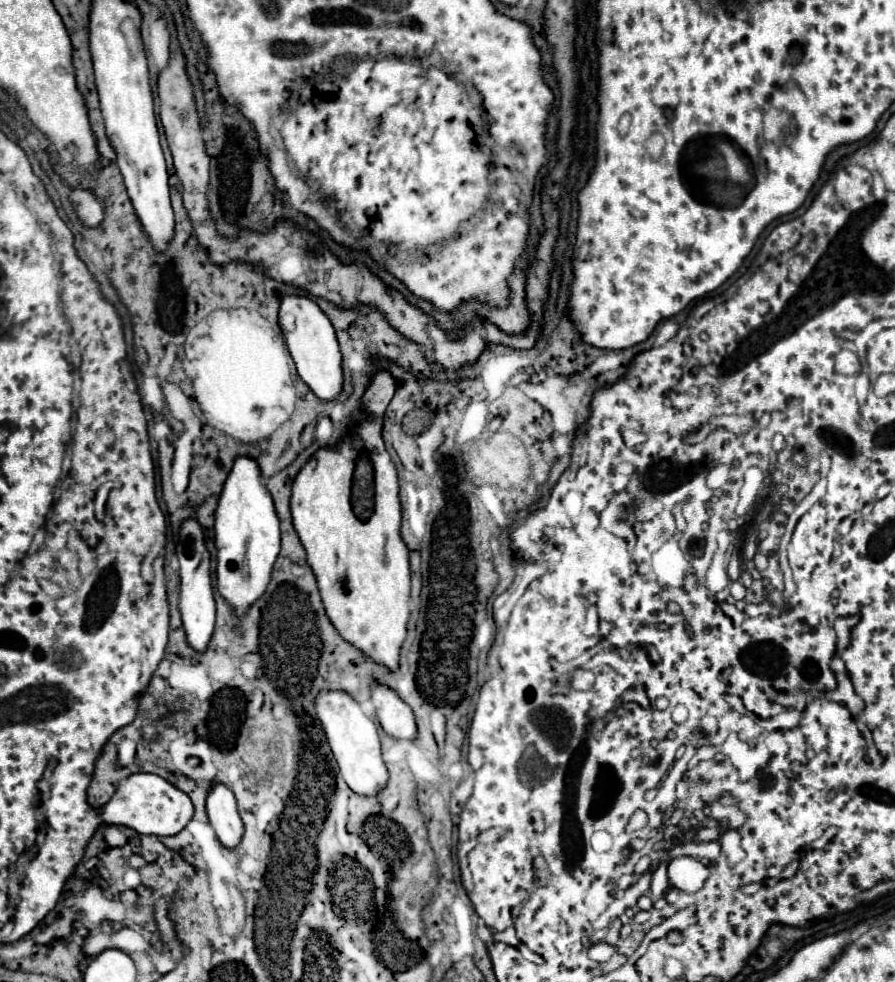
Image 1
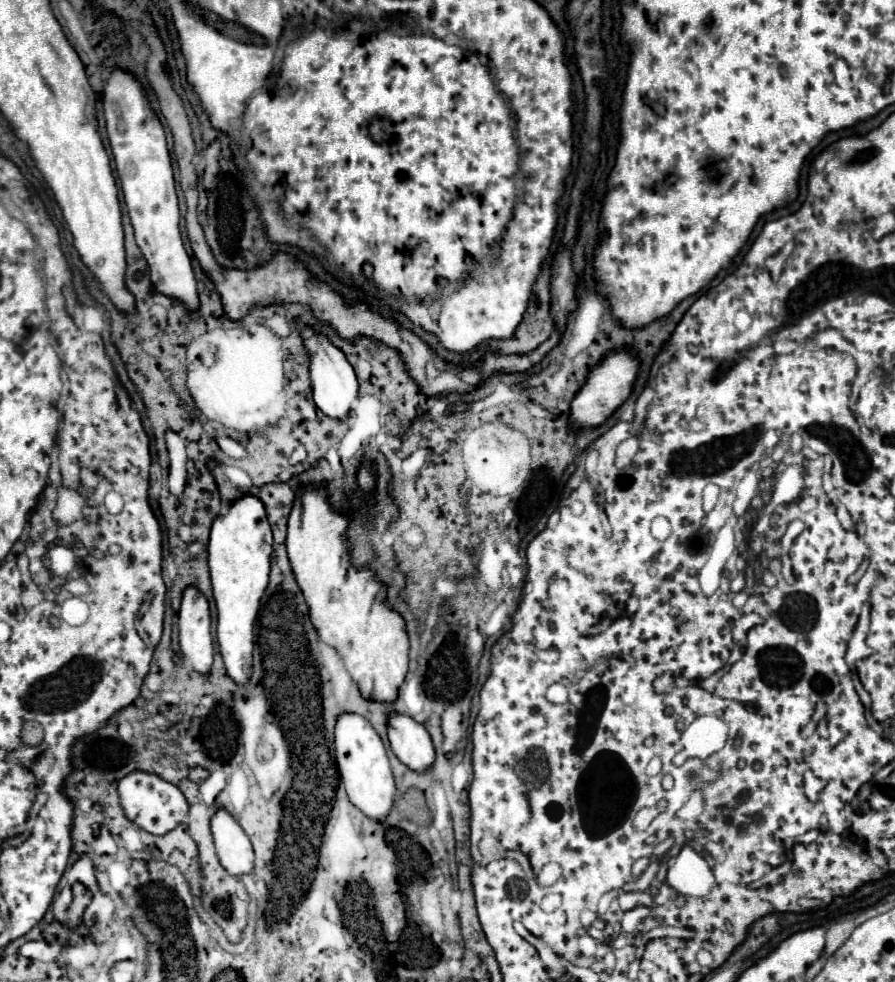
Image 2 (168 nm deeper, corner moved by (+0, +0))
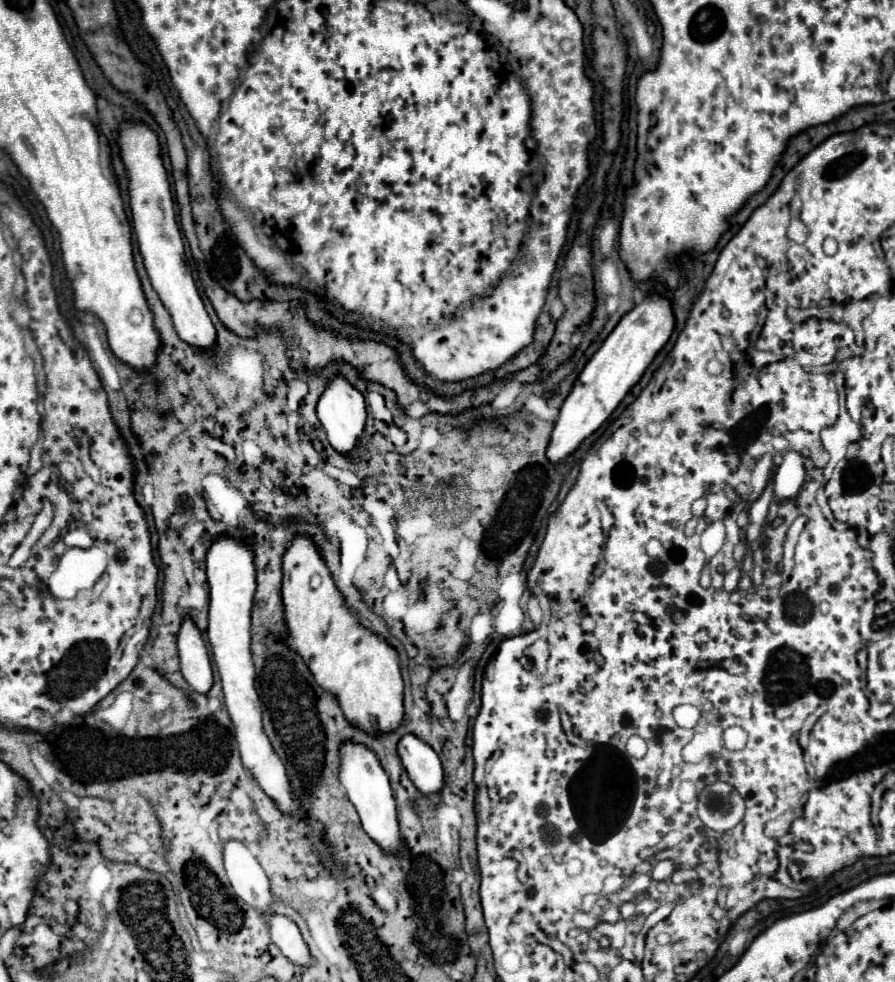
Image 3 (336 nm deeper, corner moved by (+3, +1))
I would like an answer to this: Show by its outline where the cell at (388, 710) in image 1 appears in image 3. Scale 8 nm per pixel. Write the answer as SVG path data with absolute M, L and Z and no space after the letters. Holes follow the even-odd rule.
M413 734L403 736L397 750L417 790L425 798L437 796L445 784L445 778L443 778L443 768L435 750Z

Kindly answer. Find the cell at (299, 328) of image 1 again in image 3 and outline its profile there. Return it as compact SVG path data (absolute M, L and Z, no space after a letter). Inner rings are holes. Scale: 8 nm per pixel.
M337 376L327 384L327 390L323 392L323 396L319 398L319 404L317 404L317 416L327 432L329 444L339 454L349 456L359 446L359 440L363 436L363 428L365 428L365 420L367 420L365 400L363 400L361 392L355 390L343 376Z

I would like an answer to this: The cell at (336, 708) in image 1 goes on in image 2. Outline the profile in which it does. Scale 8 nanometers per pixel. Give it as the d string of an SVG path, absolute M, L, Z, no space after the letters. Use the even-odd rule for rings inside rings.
M340 713L334 731L334 751L340 777L344 779L348 799L368 817L384 819L394 803L396 787L382 739L370 721L358 713Z

